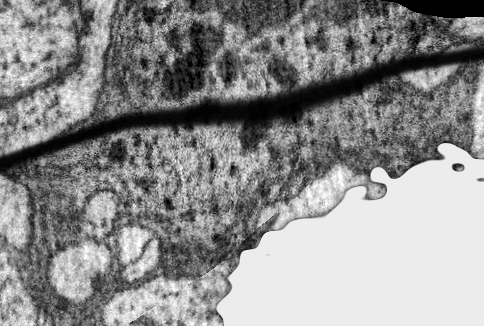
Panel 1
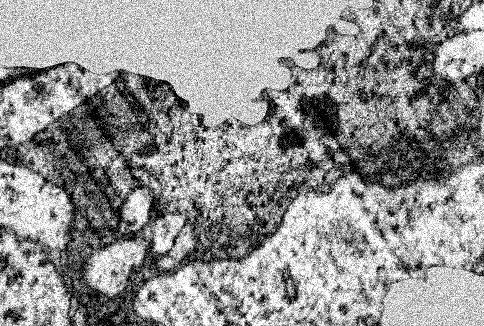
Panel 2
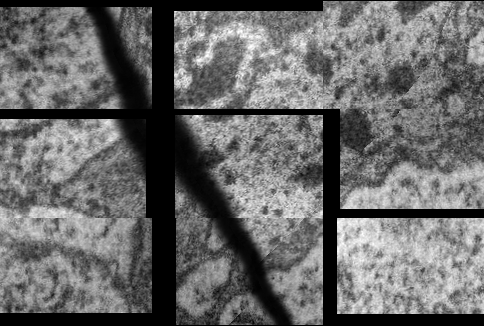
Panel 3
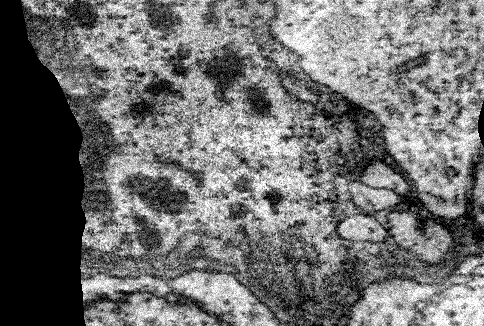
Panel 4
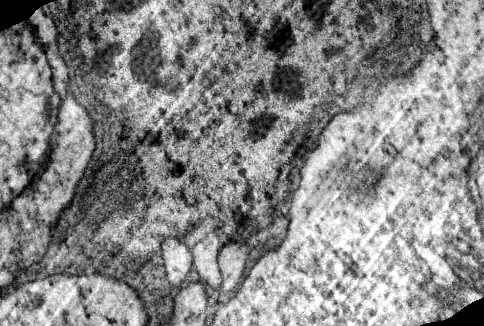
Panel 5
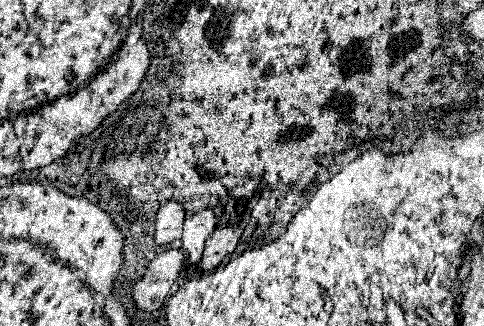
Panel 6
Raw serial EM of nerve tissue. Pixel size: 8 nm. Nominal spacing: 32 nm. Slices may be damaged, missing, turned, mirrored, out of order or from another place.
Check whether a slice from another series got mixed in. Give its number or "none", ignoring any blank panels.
none

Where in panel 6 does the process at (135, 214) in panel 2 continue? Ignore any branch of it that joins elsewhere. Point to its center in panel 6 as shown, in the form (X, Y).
(168, 227)

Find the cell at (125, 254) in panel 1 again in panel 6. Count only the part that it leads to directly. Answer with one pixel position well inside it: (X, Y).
(197, 226)

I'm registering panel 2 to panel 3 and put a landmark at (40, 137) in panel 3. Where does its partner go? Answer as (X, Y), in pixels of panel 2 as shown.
(6, 97)

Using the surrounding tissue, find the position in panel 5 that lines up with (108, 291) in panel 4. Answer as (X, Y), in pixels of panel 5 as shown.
(38, 37)

